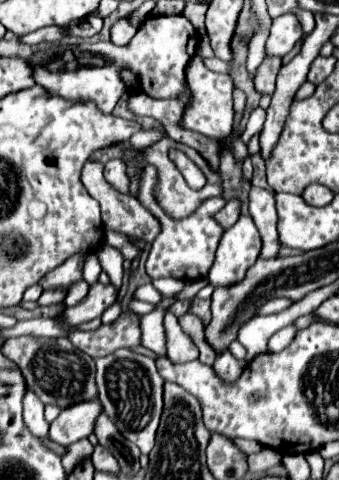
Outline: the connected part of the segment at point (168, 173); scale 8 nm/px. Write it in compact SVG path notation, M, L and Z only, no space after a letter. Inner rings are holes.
M162 138L162 140L158 140L154 146L146 148L144 154L146 154L148 164L154 164L156 170L158 170L158 182L156 182L156 188L154 188L154 198L156 198L156 202L160 204L160 208L162 208L170 218L182 220L182 218L190 216L204 200L212 198L212 196L222 196L222 178L220 178L220 172L214 172L214 170L208 166L208 162L206 162L196 150L192 150L192 148L184 146L184 144L178 144L178 142L170 140L170 138ZM172 148L182 150L190 160L200 160L200 168L202 168L202 172L204 172L206 178L208 178L208 182L206 182L206 186L204 186L202 190L196 192L196 190L190 190L190 188L188 188L188 184L184 182L182 174L178 172L178 168L174 166L174 162L168 158L168 150L172 150ZM164 196L166 196L166 204L164 204Z

